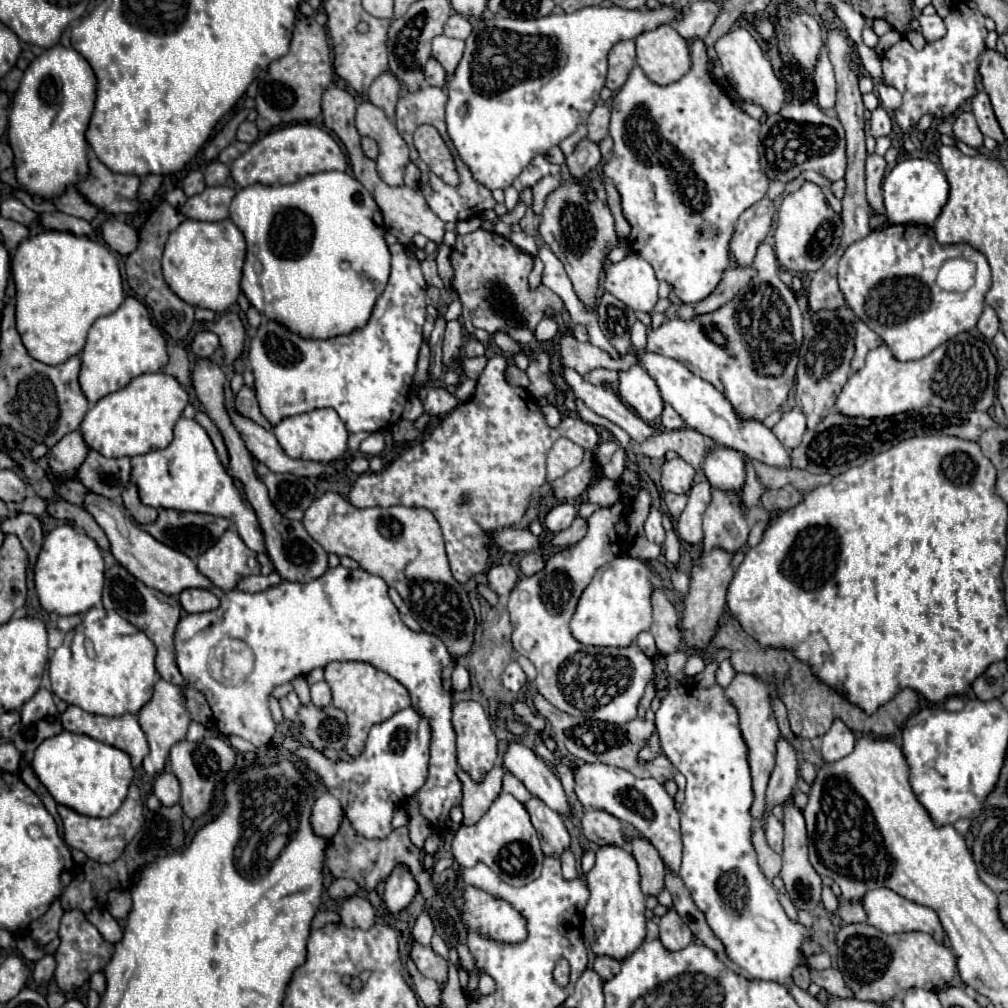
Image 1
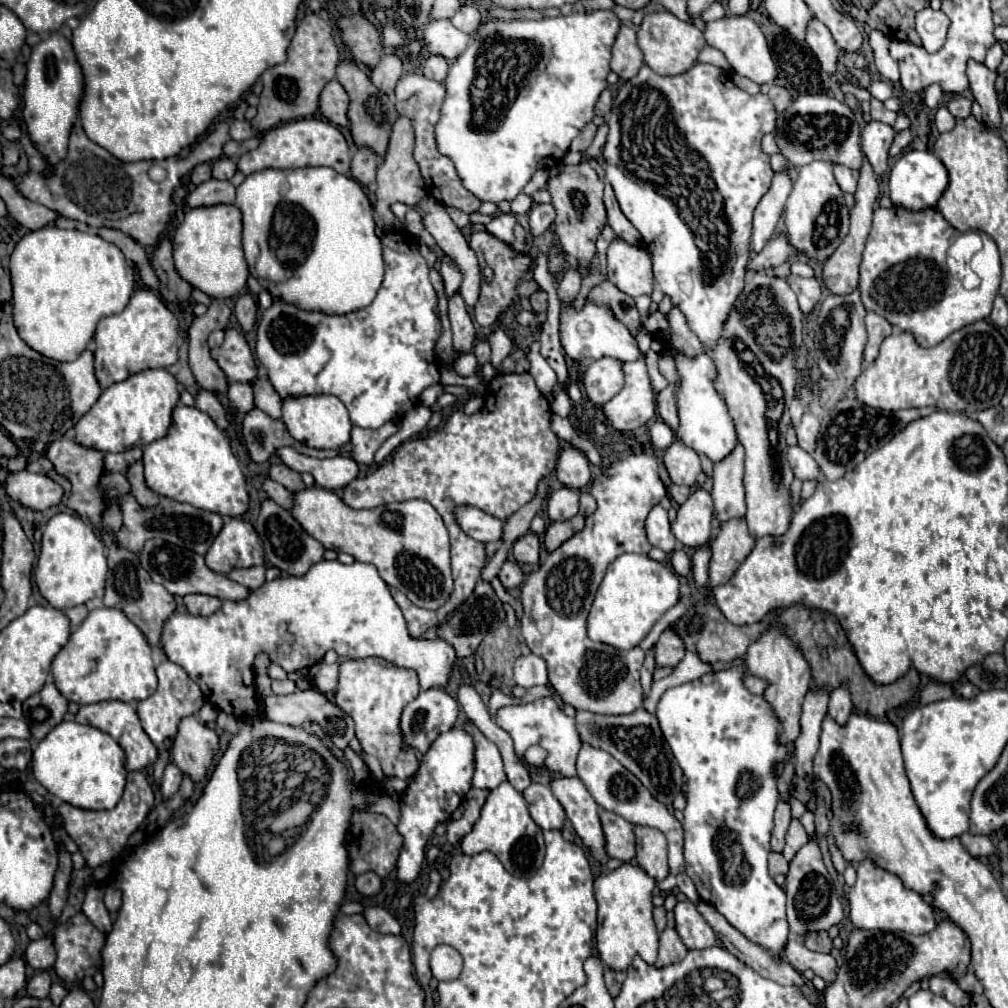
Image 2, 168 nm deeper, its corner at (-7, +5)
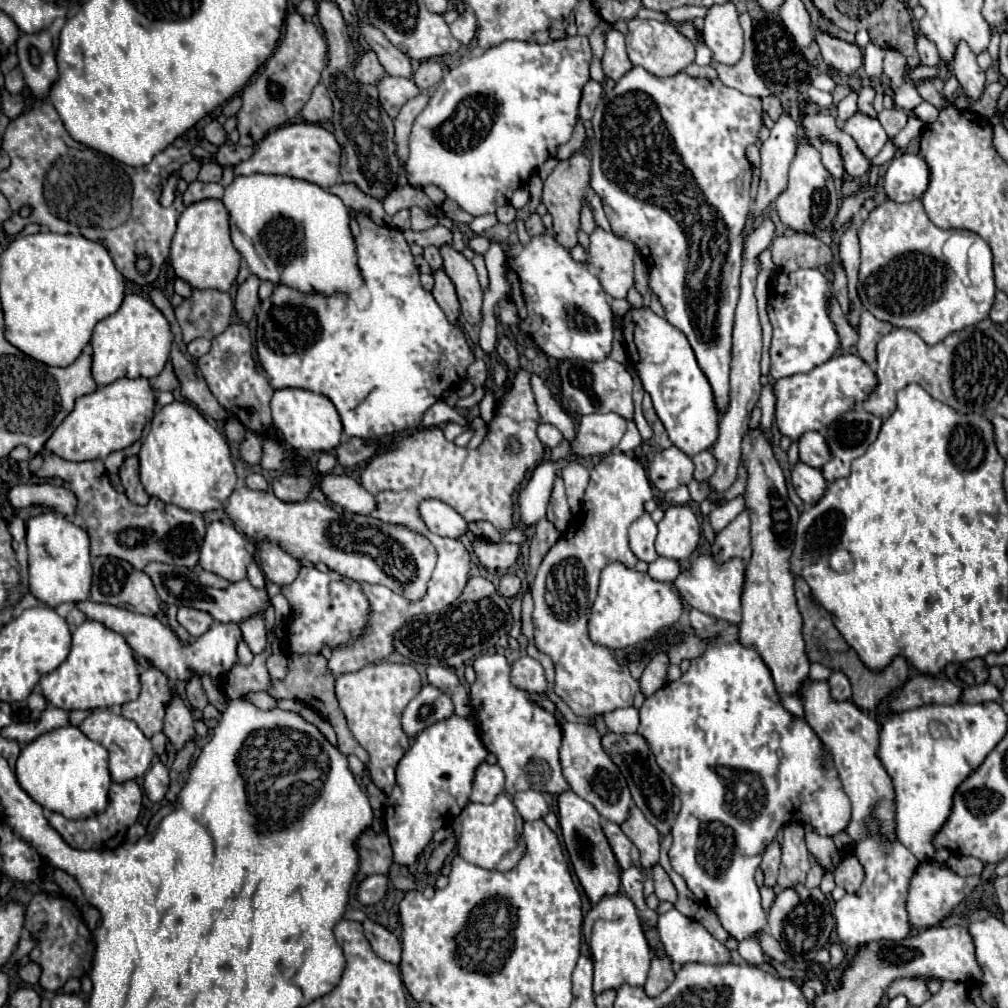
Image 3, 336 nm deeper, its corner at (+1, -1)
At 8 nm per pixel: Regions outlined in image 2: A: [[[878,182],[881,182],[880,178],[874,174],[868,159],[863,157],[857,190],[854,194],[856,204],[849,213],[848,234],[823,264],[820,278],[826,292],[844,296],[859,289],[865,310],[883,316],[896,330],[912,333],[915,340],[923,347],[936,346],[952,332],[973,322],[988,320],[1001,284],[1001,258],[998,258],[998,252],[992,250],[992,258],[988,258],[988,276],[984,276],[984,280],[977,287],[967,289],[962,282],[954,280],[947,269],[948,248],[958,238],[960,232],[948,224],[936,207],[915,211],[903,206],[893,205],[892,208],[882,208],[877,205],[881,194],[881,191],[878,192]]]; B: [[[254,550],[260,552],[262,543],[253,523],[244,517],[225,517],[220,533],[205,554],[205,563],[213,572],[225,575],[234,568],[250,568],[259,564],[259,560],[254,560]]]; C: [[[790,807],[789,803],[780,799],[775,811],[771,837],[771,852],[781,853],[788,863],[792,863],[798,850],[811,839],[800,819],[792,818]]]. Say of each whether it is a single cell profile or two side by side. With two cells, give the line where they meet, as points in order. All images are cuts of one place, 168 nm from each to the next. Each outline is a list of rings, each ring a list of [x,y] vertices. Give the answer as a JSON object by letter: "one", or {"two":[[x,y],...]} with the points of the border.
{"A":{"two":[[876,203],[872,212],[871,226],[861,253],[857,288]]},"B":"one","C":{"two":[[792,818],[784,836],[784,847],[781,853]]}}

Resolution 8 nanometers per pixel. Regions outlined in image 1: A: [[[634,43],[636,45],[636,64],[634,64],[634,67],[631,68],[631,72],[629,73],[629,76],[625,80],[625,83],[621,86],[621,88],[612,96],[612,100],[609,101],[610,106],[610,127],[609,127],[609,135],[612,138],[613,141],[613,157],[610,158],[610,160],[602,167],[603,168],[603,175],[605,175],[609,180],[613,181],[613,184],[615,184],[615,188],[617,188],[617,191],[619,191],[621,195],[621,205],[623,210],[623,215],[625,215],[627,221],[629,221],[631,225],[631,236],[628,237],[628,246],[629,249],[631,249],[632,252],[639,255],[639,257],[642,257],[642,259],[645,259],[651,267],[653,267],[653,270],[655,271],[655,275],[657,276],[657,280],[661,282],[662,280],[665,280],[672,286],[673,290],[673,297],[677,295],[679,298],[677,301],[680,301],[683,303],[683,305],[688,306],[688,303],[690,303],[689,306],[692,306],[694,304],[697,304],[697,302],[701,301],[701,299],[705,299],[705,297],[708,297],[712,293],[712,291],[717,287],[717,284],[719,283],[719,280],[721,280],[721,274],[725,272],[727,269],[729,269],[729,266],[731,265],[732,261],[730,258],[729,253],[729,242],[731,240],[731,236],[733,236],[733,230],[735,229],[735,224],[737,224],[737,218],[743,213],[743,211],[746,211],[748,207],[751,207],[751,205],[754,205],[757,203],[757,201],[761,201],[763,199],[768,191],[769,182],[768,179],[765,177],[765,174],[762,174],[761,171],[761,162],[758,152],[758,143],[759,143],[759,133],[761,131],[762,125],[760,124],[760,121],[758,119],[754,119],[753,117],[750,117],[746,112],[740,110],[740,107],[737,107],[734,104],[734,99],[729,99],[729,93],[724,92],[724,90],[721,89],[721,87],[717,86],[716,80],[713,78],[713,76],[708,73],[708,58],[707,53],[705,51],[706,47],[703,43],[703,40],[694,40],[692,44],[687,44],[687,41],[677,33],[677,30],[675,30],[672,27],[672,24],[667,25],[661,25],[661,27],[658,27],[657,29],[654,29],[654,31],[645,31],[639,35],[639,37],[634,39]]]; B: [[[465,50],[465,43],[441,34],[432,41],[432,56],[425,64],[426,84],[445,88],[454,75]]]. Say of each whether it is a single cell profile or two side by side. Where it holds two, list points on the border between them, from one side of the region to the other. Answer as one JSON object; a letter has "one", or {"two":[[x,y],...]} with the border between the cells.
{"A":{"two":[[689,45],[690,68],[677,80],[668,84],[653,82],[636,64]]},"B":{"two":[[432,55],[441,65],[448,78]]}}

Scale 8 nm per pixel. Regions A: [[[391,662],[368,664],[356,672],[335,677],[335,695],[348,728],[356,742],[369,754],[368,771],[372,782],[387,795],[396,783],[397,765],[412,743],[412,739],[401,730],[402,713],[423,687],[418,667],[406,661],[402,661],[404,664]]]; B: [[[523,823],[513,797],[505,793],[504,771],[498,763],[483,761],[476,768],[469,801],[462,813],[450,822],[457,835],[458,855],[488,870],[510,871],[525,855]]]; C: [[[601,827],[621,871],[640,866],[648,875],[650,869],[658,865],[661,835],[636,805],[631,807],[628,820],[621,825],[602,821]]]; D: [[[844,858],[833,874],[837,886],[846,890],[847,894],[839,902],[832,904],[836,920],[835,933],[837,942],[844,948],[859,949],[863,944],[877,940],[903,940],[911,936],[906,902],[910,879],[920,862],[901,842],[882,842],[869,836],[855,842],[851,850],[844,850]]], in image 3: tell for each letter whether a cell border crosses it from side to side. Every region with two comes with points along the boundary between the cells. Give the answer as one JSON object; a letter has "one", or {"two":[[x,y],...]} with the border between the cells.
{"A":"one","B":{"two":[[504,793],[500,793],[489,803],[469,801]]},"C":{"two":[[620,825],[621,831],[633,843],[640,865]]},"D":{"two":[[850,850],[863,870],[863,877],[859,887],[855,891],[847,893]]}}

